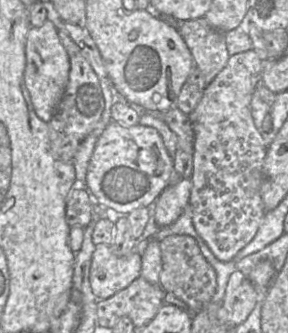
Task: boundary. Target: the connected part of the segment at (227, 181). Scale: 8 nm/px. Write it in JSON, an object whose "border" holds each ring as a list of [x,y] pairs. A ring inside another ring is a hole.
{"border":[[[254,49],[230,56],[226,66],[205,87],[197,106],[188,115],[194,132],[192,188],[188,205],[197,234],[215,258],[222,262],[233,260],[251,242],[266,212],[261,198],[261,184],[268,146],[254,125],[250,108],[252,94],[262,83],[262,73],[263,61]]]}

